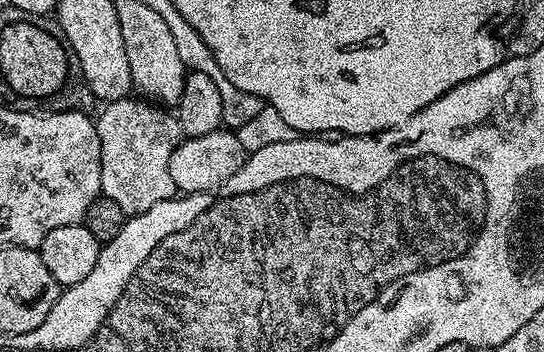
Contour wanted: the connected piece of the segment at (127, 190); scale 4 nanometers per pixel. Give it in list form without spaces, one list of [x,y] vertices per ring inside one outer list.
[[[128,96],[108,102],[95,118],[97,136],[101,140],[101,194],[121,204],[128,216],[143,214],[153,204],[176,197],[173,176],[169,176],[169,160],[185,135],[178,117],[170,109],[160,108],[147,100]]]

